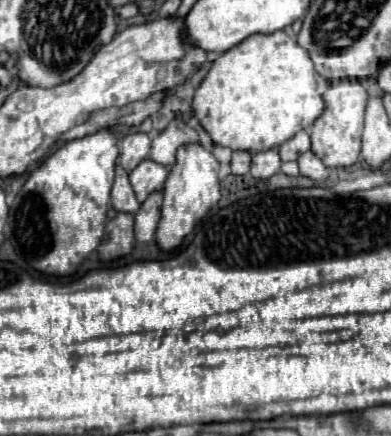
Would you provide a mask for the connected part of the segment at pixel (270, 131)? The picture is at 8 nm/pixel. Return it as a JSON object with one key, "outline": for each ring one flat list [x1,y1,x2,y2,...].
{"outline":[[283,30,253,34,219,54,195,90,193,112,215,144,231,150,263,152,313,126,325,112,317,92,315,68,309,52]]}

